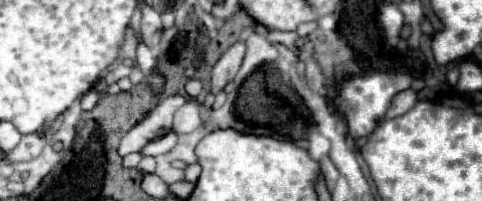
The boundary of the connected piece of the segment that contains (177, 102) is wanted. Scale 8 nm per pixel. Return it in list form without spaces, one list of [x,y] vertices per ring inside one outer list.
[[[179,94],[173,96],[165,96],[161,98],[155,108],[137,124],[133,126],[119,144],[119,154],[125,156],[129,152],[139,152],[145,144],[149,144],[163,128],[171,128],[173,126],[173,114],[175,110],[185,104],[185,98]]]

